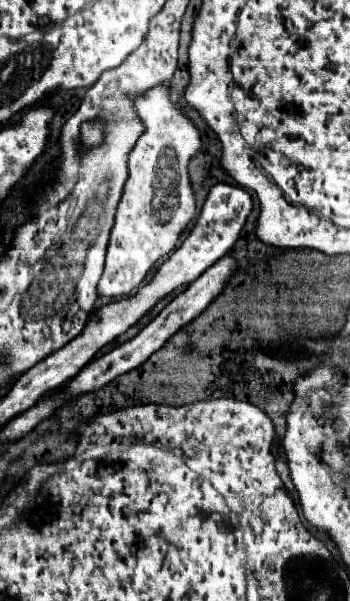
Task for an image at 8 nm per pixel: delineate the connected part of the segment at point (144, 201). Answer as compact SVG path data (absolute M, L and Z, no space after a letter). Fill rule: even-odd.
M165 83L149 89L145 95L137 99L137 113L145 123L145 133L139 137L135 149L129 155L129 179L125 183L125 191L117 207L115 225L111 229L111 241L107 247L105 273L99 281L99 295L111 299L121 299L121 295L131 295L133 289L139 287L139 279L145 279L145 275L149 273L151 263L171 253L171 249L179 239L179 233L185 229L189 219L195 217L195 197L189 185L187 165L189 159L201 147L197 127L169 101L169 85Z

